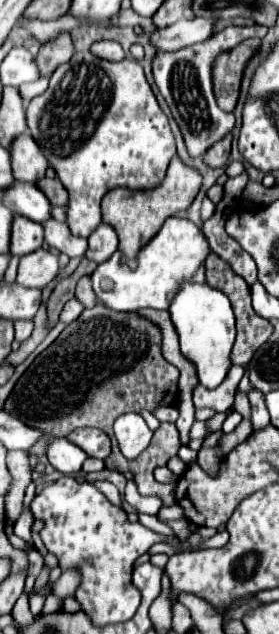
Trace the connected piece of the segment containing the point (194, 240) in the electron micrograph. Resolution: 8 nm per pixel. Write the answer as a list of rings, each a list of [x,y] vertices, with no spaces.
[[[170,217],[158,231],[158,235],[140,249],[138,267],[130,269],[120,251],[116,251],[108,261],[100,263],[92,273],[92,287],[96,297],[112,311],[138,311],[144,307],[150,309],[168,309],[176,287],[184,279],[194,283],[206,283],[204,261],[210,253],[210,245],[202,231],[188,219]]]

